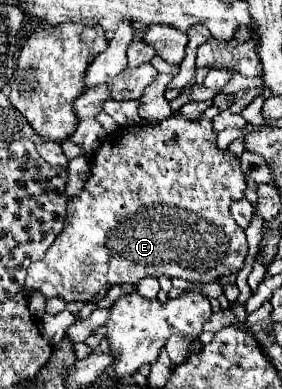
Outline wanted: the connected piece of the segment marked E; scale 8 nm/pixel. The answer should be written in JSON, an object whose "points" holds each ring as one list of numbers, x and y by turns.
{"points":[[176,111,174,115,170,115,168,119,158,121,158,123,136,123,136,125,130,125,130,127,120,127,114,133,108,133,106,139,102,141,100,149,96,151,96,155,92,159,92,167,90,167,90,177,88,177,84,189,82,189,82,193,68,201,68,213,66,213,62,233,54,239,54,243,50,245,46,255,28,267,24,289,40,291,46,299,62,297,66,303,70,303,70,301,84,301,86,303,106,285,138,283,144,277,162,277,162,275,166,275,166,277,182,277,182,279,186,279,190,283,214,283,224,275,238,273,242,269,244,257,248,253,248,241,246,241,244,229,240,229,236,225,234,217,230,215,230,205,234,201,242,201,244,191,246,191,246,179,244,179,244,173,240,171,240,161,228,149,224,149,224,151,218,149,216,131,212,129,210,119,202,117,198,121,190,121,190,119,182,117]]}

